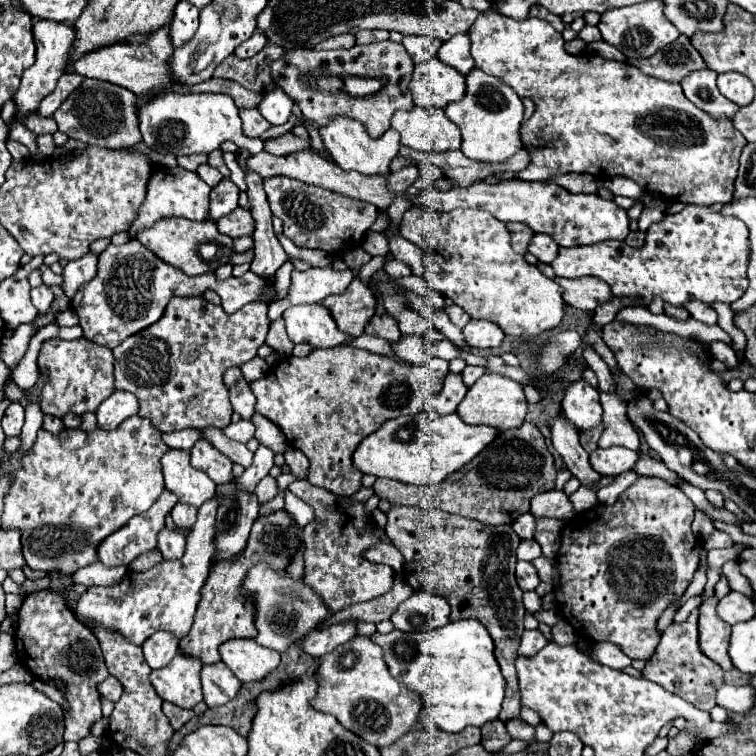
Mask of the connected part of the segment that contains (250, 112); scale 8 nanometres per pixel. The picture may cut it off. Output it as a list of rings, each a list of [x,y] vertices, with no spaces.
[[[242,108],[242,110],[240,110],[240,118],[242,118],[244,134],[250,136],[250,138],[262,136],[266,130],[272,128],[272,126],[266,122],[266,118],[258,112],[258,108]]]

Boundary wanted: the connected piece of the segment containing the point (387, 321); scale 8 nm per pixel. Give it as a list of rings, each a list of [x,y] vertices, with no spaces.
[[[374,316],[370,320],[370,324],[366,326],[366,334],[372,334],[372,336],[380,336],[380,338],[386,338],[388,342],[394,342],[398,340],[402,334],[398,330],[398,324],[392,316]]]

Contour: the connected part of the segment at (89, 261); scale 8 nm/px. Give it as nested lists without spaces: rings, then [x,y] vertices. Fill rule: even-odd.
[[[86,254],[86,256],[82,256],[82,260],[68,262],[64,266],[62,290],[68,298],[72,298],[80,290],[80,286],[88,284],[96,276],[96,264],[98,264],[98,256]]]

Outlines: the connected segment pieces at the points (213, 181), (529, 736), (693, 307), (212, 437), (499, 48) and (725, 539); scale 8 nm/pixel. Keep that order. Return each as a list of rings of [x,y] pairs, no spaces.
[[[204,162],[204,164],[198,168],[198,174],[202,174],[204,182],[206,182],[206,184],[208,184],[211,188],[214,188],[214,186],[222,180],[222,174],[218,172],[218,168],[210,166],[208,162]]]
[[[514,718],[514,720],[506,722],[506,728],[508,728],[508,734],[510,734],[514,740],[524,740],[528,746],[534,746],[534,742],[536,742],[534,726],[526,724],[522,718]]]
[[[688,304],[686,310],[692,314],[692,318],[708,324],[708,326],[714,326],[718,324],[718,314],[714,312],[714,308],[706,306],[706,304]]]
[[[204,428],[204,438],[210,440],[210,444],[214,444],[222,454],[226,454],[232,462],[242,464],[244,468],[248,468],[254,462],[254,452],[250,452],[246,448],[246,444],[242,442],[234,442],[228,440],[226,436],[222,436],[222,430],[218,428]]]
[[[486,10],[486,12],[480,12],[476,22],[470,26],[470,42],[472,42],[472,58],[474,58],[474,68],[482,70],[482,72],[488,72],[492,76],[498,76],[502,82],[506,80],[508,86],[512,86],[516,90],[516,94],[520,98],[530,98],[536,106],[532,118],[526,122],[526,126],[522,126],[522,140],[524,140],[524,146],[526,150],[530,152],[530,166],[526,170],[522,170],[518,174],[518,178],[522,180],[546,180],[550,176],[556,176],[556,174],[566,174],[566,172],[586,172],[586,174],[592,174],[600,180],[606,180],[606,178],[612,178],[612,176],[626,176],[630,180],[634,180],[644,192],[648,194],[660,194],[664,198],[668,198],[670,202],[684,202],[684,204],[698,204],[698,206],[710,206],[710,204],[728,204],[732,202],[732,194],[734,194],[734,180],[736,180],[736,174],[738,174],[738,158],[740,158],[740,152],[742,148],[746,146],[746,138],[742,138],[742,134],[732,126],[732,120],[714,120],[710,118],[706,112],[698,110],[682,92],[680,84],[674,84],[674,82],[666,82],[666,80],[658,80],[658,78],[652,78],[652,76],[646,76],[644,72],[640,72],[636,66],[632,64],[626,64],[626,62],[616,62],[616,60],[606,60],[606,58],[600,58],[596,56],[594,52],[584,52],[584,54],[568,54],[564,50],[564,38],[560,32],[556,32],[546,20],[538,20],[538,18],[526,18],[526,20],[512,20],[508,16],[502,16],[498,14],[496,10]]]
[[[714,530],[714,534],[710,534],[708,538],[704,538],[704,548],[710,550],[710,548],[732,548],[734,542],[728,534],[720,532],[720,530]]]

